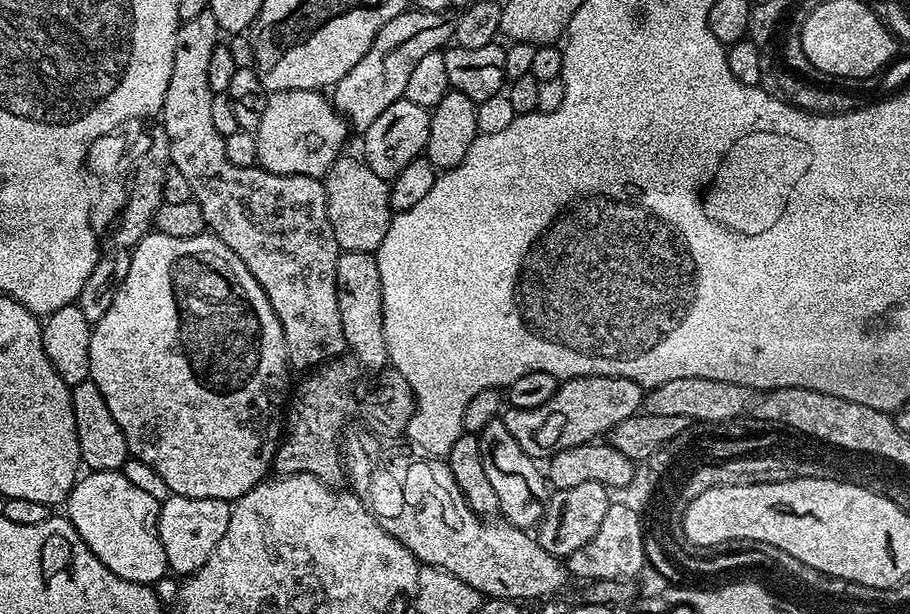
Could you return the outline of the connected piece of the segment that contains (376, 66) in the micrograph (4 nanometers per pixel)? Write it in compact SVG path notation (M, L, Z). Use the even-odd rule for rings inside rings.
M409 10L398 14L398 18L390 18L390 22L378 30L370 50L362 54L362 62L358 62L358 66L342 77L330 92L332 105L353 129L370 127L382 110L404 99L406 82L414 66L418 66L419 60L426 58L426 54L441 51L453 39L454 24L448 18L442 12Z

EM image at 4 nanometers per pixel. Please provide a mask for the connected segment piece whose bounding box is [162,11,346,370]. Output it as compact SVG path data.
M210 11L183 21L176 31L174 70L170 70L170 86L166 86L162 109L162 126L170 142L171 167L178 169L186 182L190 182L192 199L198 202L211 235L230 246L230 250L242 258L246 270L254 274L258 286L262 286L266 298L270 298L270 306L282 326L289 365L293 369L318 368L346 352L336 289L336 263L342 249L334 238L324 186L315 176L276 176L259 166L239 168L230 162L230 158L226 158L225 136L218 134L210 118L210 102L214 95L209 77L210 54L214 54L220 39L220 27Z

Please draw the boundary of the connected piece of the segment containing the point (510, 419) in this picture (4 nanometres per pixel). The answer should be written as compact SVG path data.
M574 376L565 379L559 385L547 402L537 408L509 407L508 413L502 416L506 430L514 434L514 442L526 450L534 458L540 456L551 457L553 453L562 448L569 448L575 444L586 444L595 441L603 434L611 433L618 422L637 415L641 411L642 403L646 395L641 385L634 383L630 378L618 378L617 376Z

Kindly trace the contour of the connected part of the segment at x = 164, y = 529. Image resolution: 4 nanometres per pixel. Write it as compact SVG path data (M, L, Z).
M169 495L160 506L158 538L162 538L162 550L166 550L166 562L177 577L183 578L206 566L206 558L216 552L226 526L230 526L232 504L214 498L186 498Z

